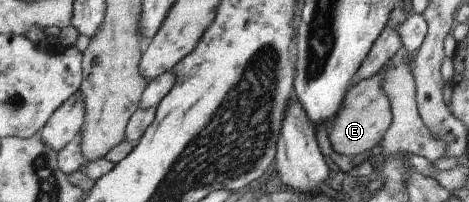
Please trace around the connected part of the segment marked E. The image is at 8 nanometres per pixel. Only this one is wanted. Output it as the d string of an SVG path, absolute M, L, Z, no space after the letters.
M375 72L369 78L363 78L349 88L349 92L345 96L345 106L341 106L341 112L337 114L337 118L333 118L329 130L326 130L329 146L335 154L355 157L357 154L367 152L381 142L383 134L391 126L389 98L385 96L385 92L381 88L383 74L385 72Z

